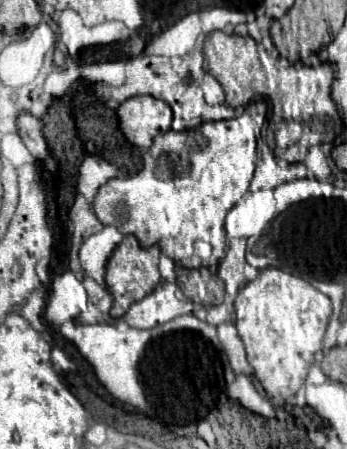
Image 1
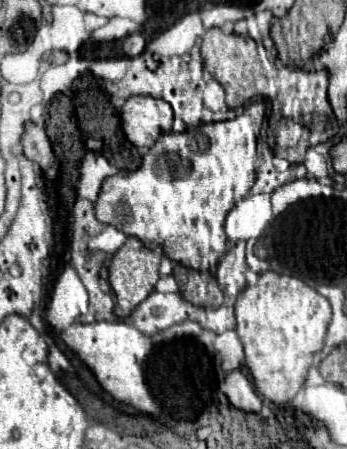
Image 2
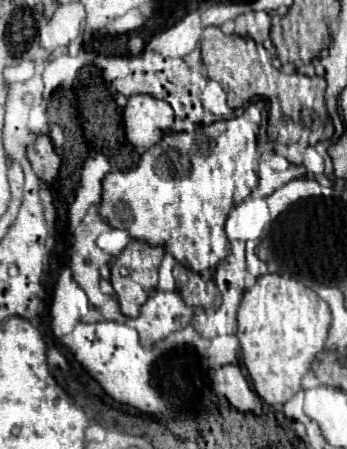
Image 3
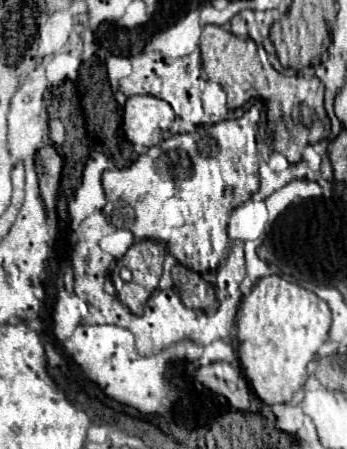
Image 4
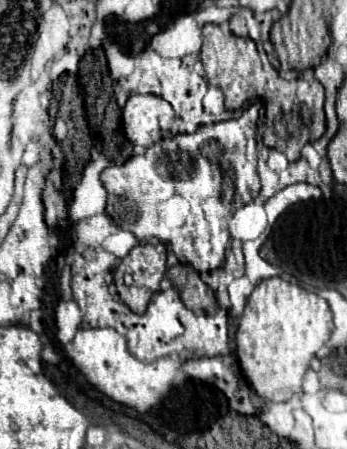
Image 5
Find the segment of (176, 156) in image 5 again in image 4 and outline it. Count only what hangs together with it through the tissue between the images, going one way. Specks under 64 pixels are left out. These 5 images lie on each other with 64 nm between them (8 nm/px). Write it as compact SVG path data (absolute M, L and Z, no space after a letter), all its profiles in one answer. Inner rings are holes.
M248 116L236 120L222 120L214 126L200 126L196 132L176 134L160 144L152 146L146 154L138 156L128 168L114 168L102 174L102 186L106 192L104 212L116 228L126 228L136 240L156 240L168 248L168 252L186 268L206 274L214 272L224 256L228 256L230 240L226 234L226 222L230 212L250 198L258 190L258 150L256 150L256 124Z

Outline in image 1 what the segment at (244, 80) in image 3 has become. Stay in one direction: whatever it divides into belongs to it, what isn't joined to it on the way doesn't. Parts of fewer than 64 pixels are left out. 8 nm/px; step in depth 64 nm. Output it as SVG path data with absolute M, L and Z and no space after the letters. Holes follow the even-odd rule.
M220 30L206 36L204 44L206 64L208 72L220 82L226 94L226 104L232 108L246 106L254 96L266 92L266 74L262 70L262 64L258 60L256 42L250 36L238 36L238 34L224 34Z

